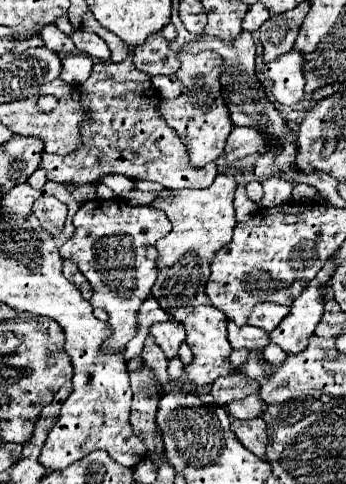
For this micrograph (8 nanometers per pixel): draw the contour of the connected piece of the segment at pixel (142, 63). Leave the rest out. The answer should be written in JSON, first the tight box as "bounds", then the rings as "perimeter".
{"bounds":[134,34,180,76],"perimeter":[[[150,34],[142,46],[134,48],[134,64],[138,70],[156,76],[156,74],[174,74],[180,68],[178,56],[168,48],[168,40],[160,34]]]}

